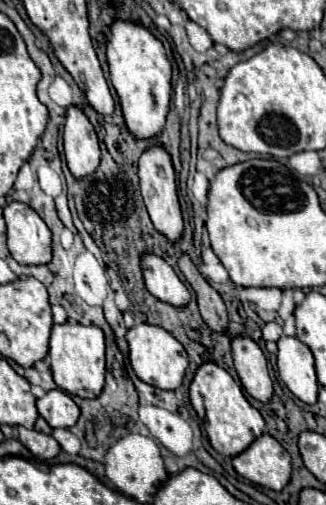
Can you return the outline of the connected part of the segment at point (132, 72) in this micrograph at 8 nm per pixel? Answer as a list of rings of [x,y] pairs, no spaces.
[[[114,22],[114,26],[110,26],[110,42],[106,42],[106,56],[110,80],[120,96],[128,130],[138,138],[156,136],[164,128],[172,94],[172,66],[162,42],[144,26],[134,26],[134,22]]]

